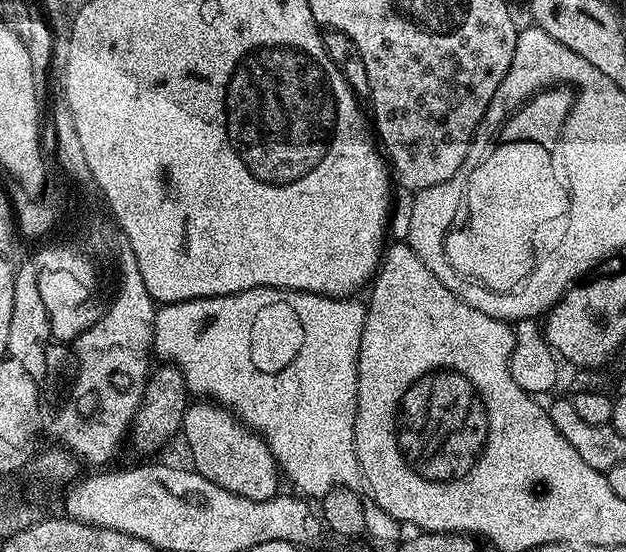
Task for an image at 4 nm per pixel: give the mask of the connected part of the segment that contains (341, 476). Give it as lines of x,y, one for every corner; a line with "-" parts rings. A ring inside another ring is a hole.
253,288
247,292
237,292
231,296
206,296
203,300
185,300
179,304
164,304
154,314
153,351
162,355
163,361
169,362
181,372
187,389
195,397
209,398
223,408
230,409
243,424
253,428
265,440
272,450
274,460
279,466
281,475
295,484
303,497
320,498
329,488
343,484
360,493
367,491
366,479
356,458
354,449
354,427
358,409
358,355
360,354
360,334
364,330
366,304
358,298
335,298
318,296
315,292
290,292
287,288

